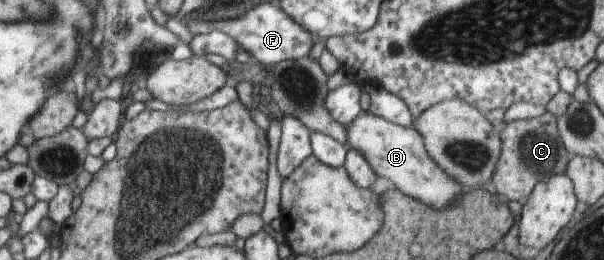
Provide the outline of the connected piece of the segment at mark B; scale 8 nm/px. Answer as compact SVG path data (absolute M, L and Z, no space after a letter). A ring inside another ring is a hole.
M364 112L358 115L346 128L346 147L358 149L370 163L377 176L388 178L400 194L417 198L418 201L442 211L452 205L454 217L465 215L461 211L462 185L436 164L427 153L423 136L414 126L403 127ZM454 203L454 204L453 204Z

